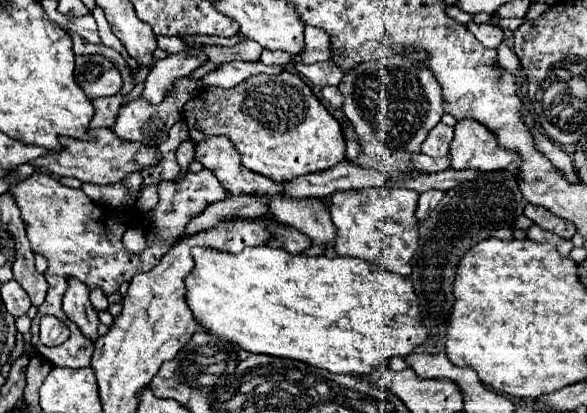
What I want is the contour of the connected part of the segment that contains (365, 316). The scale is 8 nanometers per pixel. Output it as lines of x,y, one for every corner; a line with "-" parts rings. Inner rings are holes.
258,245
258,247
246,247
242,253
224,253
218,249
208,249
208,247
194,247
194,269
190,277
186,277
186,303
192,309
194,319
198,321
200,329
206,333
216,335
218,339
230,341
250,353
264,353
264,355
274,355
274,357
288,357
296,361
304,361
308,365
328,369
330,373
356,373
364,375
374,369
386,367
388,359
394,355
408,355
418,347
420,343
426,341
426,329
420,323
420,309
418,309
418,299
414,295
412,281
408,277
390,273
378,265
370,265
368,261
354,259
354,257
306,257
306,255
292,255
284,249
274,249
268,245

